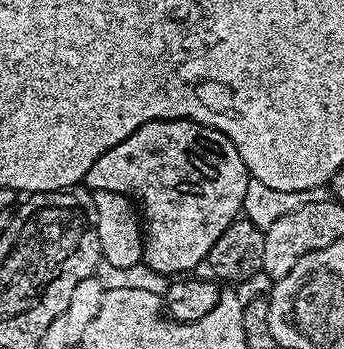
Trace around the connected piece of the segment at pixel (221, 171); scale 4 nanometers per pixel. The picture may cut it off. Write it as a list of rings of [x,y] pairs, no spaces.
[[[151,121],[142,127],[138,127],[138,131],[134,131],[126,139],[122,139],[122,143],[110,147],[110,151],[106,151],[100,156],[92,164],[90,171],[86,171],[83,184],[92,191],[101,189],[102,191],[114,191],[115,193],[122,193],[126,197],[131,197],[142,214],[142,228],[144,230],[143,264],[145,266],[149,265],[156,273],[184,275],[195,270],[192,268],[199,261],[201,264],[207,258],[210,247],[214,247],[214,243],[218,243],[218,235],[222,235],[222,231],[226,231],[226,227],[230,227],[230,223],[237,220],[243,207],[243,196],[246,195],[249,178],[248,168],[242,163],[242,155],[238,155],[238,147],[234,147],[234,143],[230,143],[230,139],[222,131],[211,129],[209,125],[199,125],[196,121]]]

